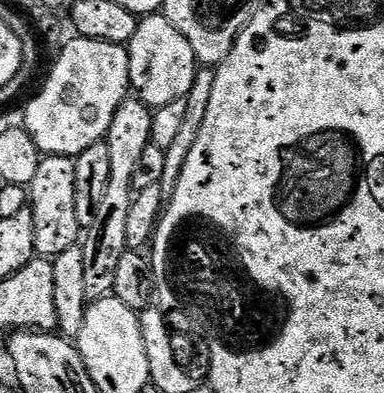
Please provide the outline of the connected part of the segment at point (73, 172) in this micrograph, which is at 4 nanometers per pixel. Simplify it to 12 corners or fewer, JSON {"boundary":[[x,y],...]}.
{"boundary":[[40,157],[29,187],[38,257],[81,238],[75,158]]}

